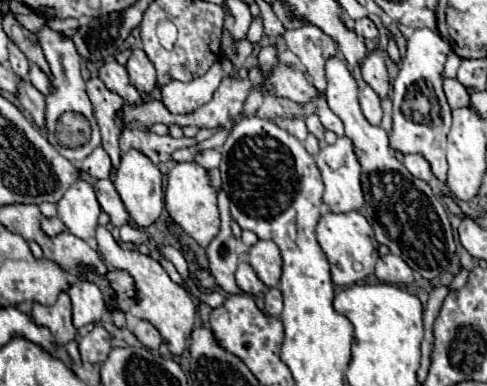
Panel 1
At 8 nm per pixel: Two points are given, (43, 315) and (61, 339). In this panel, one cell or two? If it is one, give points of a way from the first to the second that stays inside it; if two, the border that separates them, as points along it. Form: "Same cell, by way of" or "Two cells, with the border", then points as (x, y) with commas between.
Same cell, by way of (58, 324)

